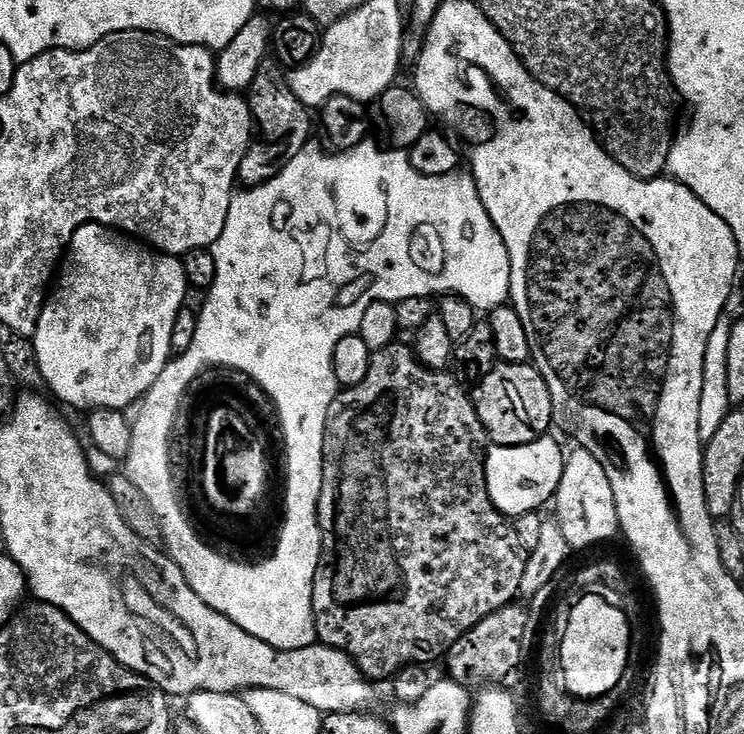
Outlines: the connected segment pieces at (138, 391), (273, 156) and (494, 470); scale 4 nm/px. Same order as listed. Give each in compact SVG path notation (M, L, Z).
M84 224L73 234L72 240L67 246L62 257L62 263L54 276L54 287L45 299L44 308L40 311L40 317L38 318L34 347L38 358L38 366L40 367L41 381L45 385L48 383L49 390L58 399L65 400L66 403L73 404L76 408L84 408L83 410L95 410L97 408L121 410L128 403L134 402L135 399L144 397L150 390L150 386L154 386L158 374L162 374L162 370L168 365L168 361L173 355L170 346L170 334L174 334L174 318L178 318L183 306L183 298L189 287L184 261L181 257L170 256L167 252L158 252L155 248L117 229L107 228L104 224Z
M265 62L263 66L256 71L255 78L246 92L248 108L252 112L253 129L250 133L251 140L242 158L240 167L239 183L245 189L256 188L260 184L266 183L270 178L277 176L282 169L294 158L302 149L309 147L312 136L312 124L314 128L314 116L309 108L294 94L292 87L288 85L288 76L285 69L276 62Z
M545 434L539 440L523 444L522 446L492 446L488 449L486 458L486 482L488 493L494 506L503 516L515 518L527 512L540 512L543 504L555 497L558 486L562 482L562 470L566 459L565 449L560 449L556 440L551 440L551 435Z

